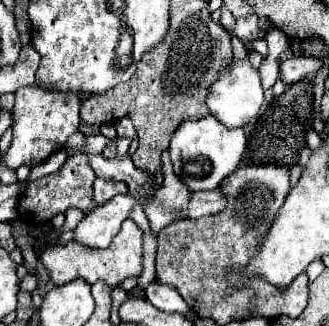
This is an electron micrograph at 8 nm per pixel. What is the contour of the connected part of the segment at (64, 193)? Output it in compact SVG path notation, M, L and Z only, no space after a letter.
M73 154L67 158L63 168L57 170L55 174L29 182L27 190L23 192L23 196L19 200L19 218L25 222L29 222L29 218L37 220L37 222L49 222L55 214L65 212L67 208L89 210L89 206L93 202L93 182L95 182L95 172L89 168L87 156Z

